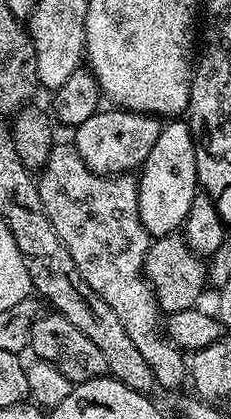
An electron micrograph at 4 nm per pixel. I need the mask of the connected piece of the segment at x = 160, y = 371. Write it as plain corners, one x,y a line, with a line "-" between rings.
53,145
48,162
44,169
39,171
36,178
38,196
42,196
42,208
46,208
46,216
50,224
54,224
54,232
58,232
58,240
66,244
66,252
70,252
70,260
74,260
74,268
114,308
118,320
122,320
122,328
134,340
134,348
142,352
146,364
150,364
150,372
156,378
159,387
172,388
180,385
190,374
190,366
186,361
185,351
174,345
167,336
162,333
162,311
154,292
148,286
148,280
144,277
144,261
150,245
150,235
142,224
142,216
138,216
138,188
139,181
131,173
109,176
96,174
78,156
75,145

